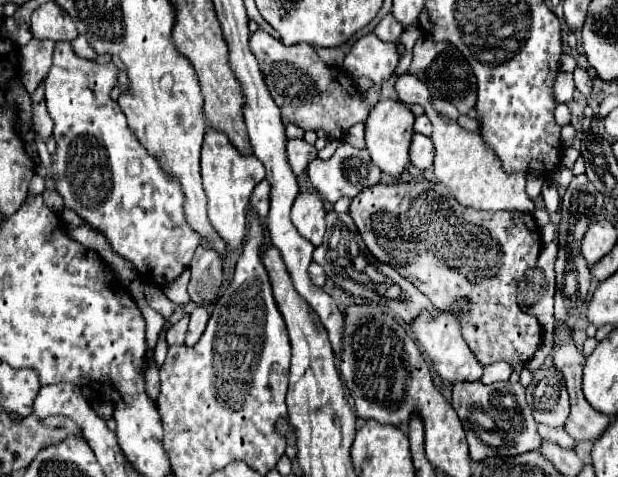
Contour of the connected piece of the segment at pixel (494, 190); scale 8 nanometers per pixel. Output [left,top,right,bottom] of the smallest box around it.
[426,107,534,213]

